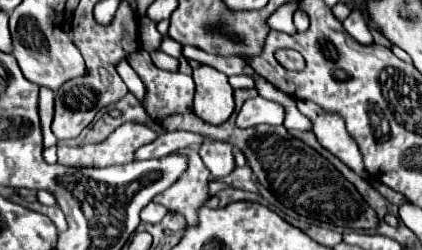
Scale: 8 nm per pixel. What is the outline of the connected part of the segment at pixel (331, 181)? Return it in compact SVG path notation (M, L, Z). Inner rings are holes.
M237 89L235 91L235 113L231 115L231 119L227 119L219 127L209 127L209 123L203 123L201 119L197 119L193 111L169 115L161 125L165 131L185 129L185 131L201 133L215 141L227 141L239 147L245 153L247 163L251 165L259 183L265 185L285 207L291 207L299 215L305 215L305 217L311 217L315 221L323 221L329 225L349 227L349 229L375 229L379 225L379 217L375 209L371 209L363 201L359 191L315 149L295 139L285 127L261 125L261 127L251 127L251 129L239 129L235 125L237 111L247 99L255 97L255 93L257 93L255 89Z

